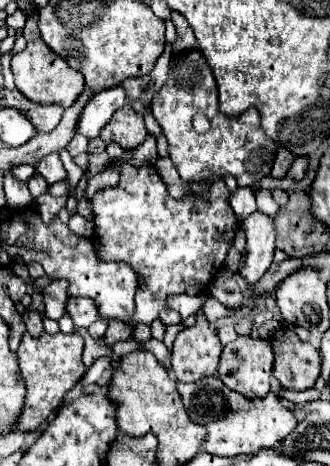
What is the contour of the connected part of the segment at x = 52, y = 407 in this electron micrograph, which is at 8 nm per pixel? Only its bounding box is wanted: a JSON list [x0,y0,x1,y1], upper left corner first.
[16,334,86,430]

